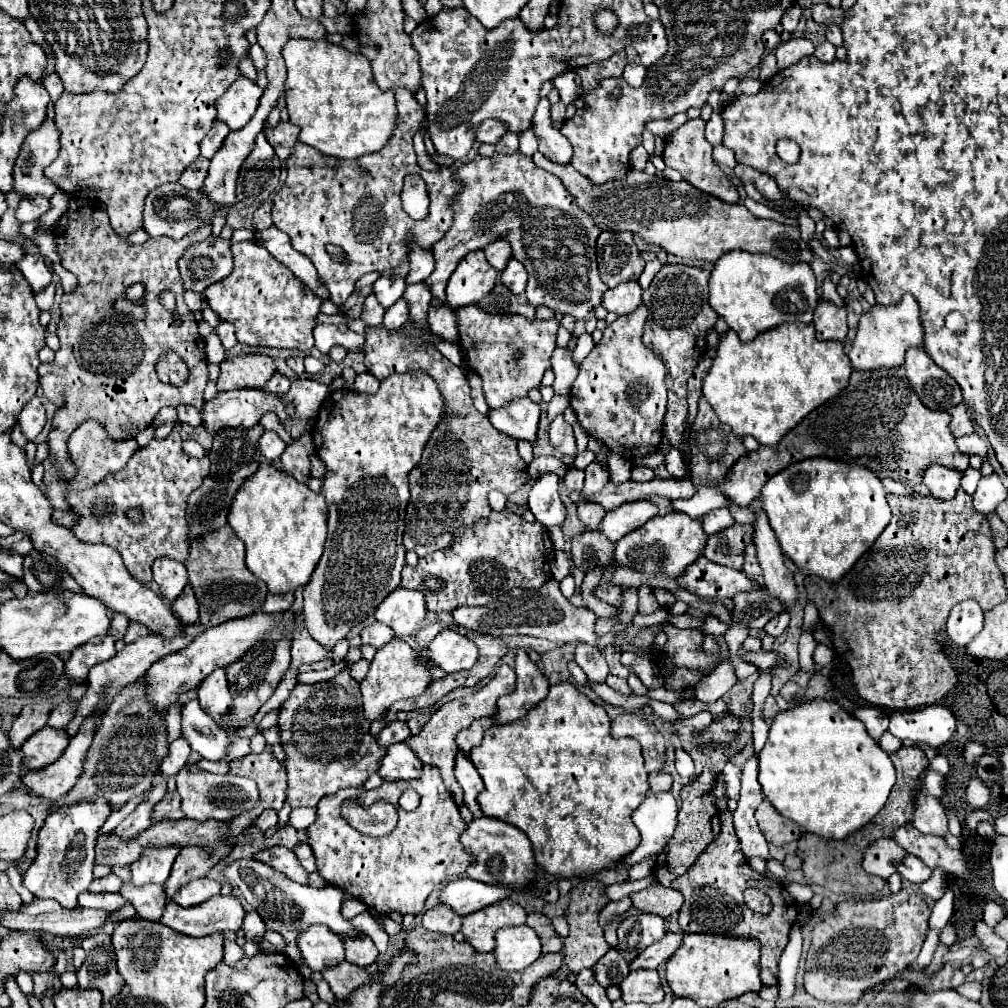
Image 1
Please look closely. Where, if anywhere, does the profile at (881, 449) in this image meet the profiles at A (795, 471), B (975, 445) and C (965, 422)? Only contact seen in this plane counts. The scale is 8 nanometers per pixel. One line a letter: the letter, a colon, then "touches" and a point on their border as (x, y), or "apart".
A: touches (826, 458)
B: touches (959, 448)
C: touches (949, 426)

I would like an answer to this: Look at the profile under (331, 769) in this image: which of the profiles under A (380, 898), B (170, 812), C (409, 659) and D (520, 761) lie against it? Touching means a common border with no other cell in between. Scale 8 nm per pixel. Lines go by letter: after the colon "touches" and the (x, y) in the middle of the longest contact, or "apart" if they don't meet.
A: touches (337, 790)
B: apart
C: touches (362, 703)
D: apart

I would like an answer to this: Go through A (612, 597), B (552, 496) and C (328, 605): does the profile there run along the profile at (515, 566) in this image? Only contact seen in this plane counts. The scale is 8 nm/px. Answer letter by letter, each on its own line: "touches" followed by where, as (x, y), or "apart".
A: apart
B: touches (541, 524)
C: touches (400, 575)

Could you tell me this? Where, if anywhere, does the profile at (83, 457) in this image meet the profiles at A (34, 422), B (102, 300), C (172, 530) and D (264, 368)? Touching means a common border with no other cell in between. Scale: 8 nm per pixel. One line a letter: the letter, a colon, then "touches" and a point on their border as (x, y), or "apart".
A: apart
B: touches (107, 435)
C: touches (120, 469)
D: apart

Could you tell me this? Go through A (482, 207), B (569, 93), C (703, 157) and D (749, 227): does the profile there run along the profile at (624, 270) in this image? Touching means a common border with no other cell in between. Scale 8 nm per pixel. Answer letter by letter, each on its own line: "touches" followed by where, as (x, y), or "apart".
A: touches (597, 263)
B: apart
C: apart
D: touches (618, 231)

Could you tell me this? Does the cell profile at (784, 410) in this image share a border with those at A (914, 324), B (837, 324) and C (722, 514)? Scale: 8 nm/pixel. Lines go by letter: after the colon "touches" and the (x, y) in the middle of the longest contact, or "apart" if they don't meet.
A: touches (849, 358)
B: touches (824, 340)
C: apart

